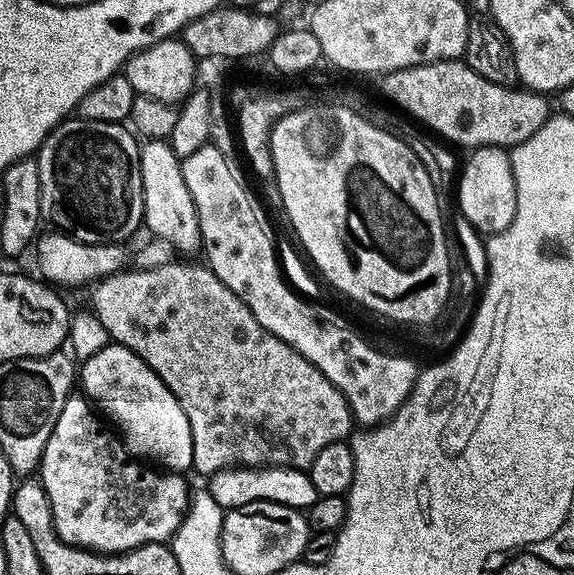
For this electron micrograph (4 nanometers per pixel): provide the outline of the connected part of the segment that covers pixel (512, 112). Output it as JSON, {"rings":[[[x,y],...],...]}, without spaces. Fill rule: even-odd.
{"rings":[[[441,59],[435,63],[388,71],[381,76],[380,82],[383,100],[391,99],[399,107],[395,107],[399,112],[419,119],[448,142],[459,143],[465,149],[519,147],[536,133],[536,129],[543,127],[552,114],[545,94],[521,86],[505,87],[484,81],[484,77],[480,77],[480,73],[472,70],[465,61],[456,59]]]}

